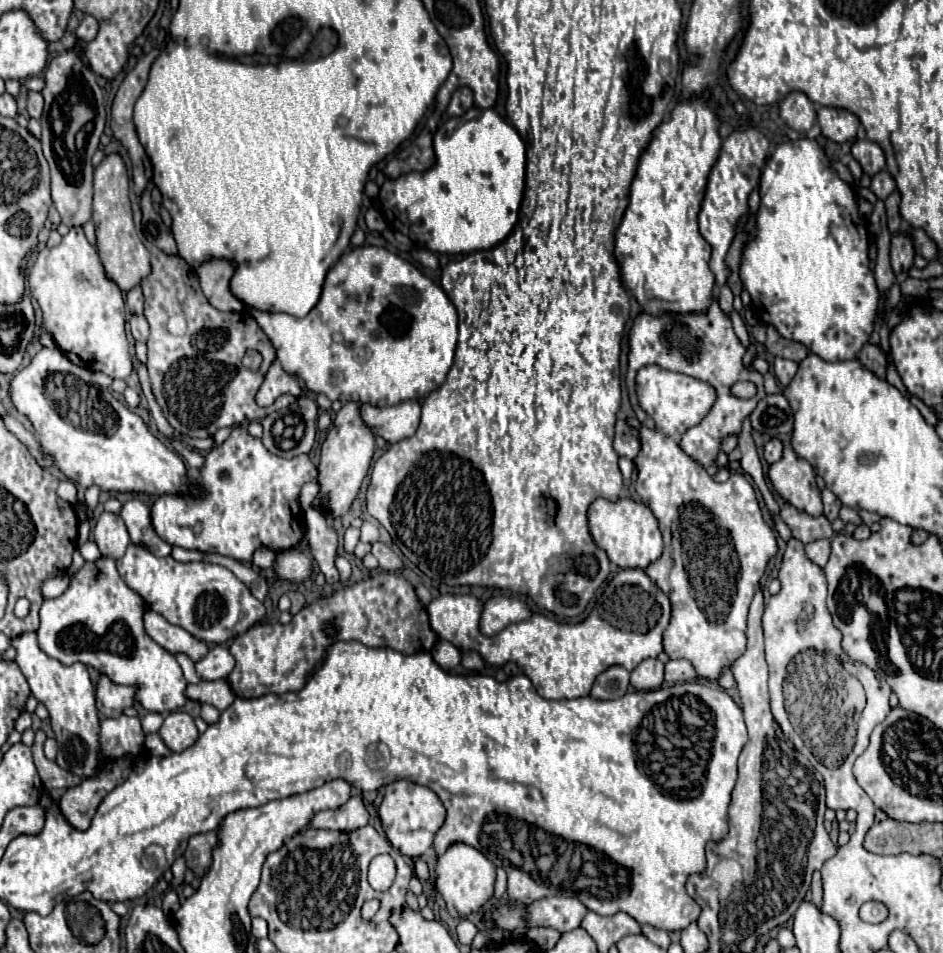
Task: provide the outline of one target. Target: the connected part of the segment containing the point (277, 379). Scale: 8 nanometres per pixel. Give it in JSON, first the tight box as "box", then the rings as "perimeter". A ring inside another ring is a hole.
{"box":[256,360,300,406],"perimeter":[[[274,360],[258,394],[256,394],[256,402],[260,406],[270,406],[282,394],[300,396],[300,384],[298,384],[298,378],[294,374],[288,374],[282,368],[282,364],[278,360]]]}

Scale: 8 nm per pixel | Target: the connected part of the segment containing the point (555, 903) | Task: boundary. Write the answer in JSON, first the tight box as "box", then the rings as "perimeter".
{"box":[530,896,588,932],"perimeter":[[[548,896],[530,904],[530,926],[550,926],[568,932],[580,926],[588,908],[570,896]]]}

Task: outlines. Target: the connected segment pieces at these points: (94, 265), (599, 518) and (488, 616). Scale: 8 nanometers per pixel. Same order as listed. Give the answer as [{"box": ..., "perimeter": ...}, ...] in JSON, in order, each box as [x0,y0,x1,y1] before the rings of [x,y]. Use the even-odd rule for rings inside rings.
[{"box":[28,226,134,380],"perimeter":[[[80,226],[70,228],[70,232],[62,236],[62,242],[58,246],[42,248],[38,252],[38,260],[32,264],[28,272],[28,286],[32,296],[40,304],[46,332],[52,336],[52,340],[66,354],[68,360],[92,372],[104,372],[110,378],[128,380],[134,366],[132,366],[130,346],[124,332],[124,300],[118,284],[106,276],[96,248],[86,240],[84,230]]]},{"box":[588,498,662,568],"perimeter":[[[596,498],[588,508],[588,524],[594,542],[606,550],[610,562],[618,568],[646,568],[662,554],[662,530],[652,510],[642,502],[634,502],[632,498],[620,498],[616,502]]]},{"box":[480,596,532,636],"perimeter":[[[496,596],[484,604],[480,630],[486,636],[494,636],[508,624],[528,620],[530,616],[532,616],[532,612],[526,606],[526,602],[522,602],[518,598],[510,598],[510,596]]]}]

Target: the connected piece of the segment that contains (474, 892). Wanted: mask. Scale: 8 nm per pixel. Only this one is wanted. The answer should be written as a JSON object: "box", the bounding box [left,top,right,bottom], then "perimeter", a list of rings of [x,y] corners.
{"box":[434,842,496,918],"perimeter":[[[462,842],[452,844],[444,854],[436,856],[434,876],[436,876],[434,886],[444,898],[450,916],[454,918],[464,918],[480,910],[494,894],[494,880],[496,880],[494,864],[480,850],[476,850],[474,846],[462,844]]]}

